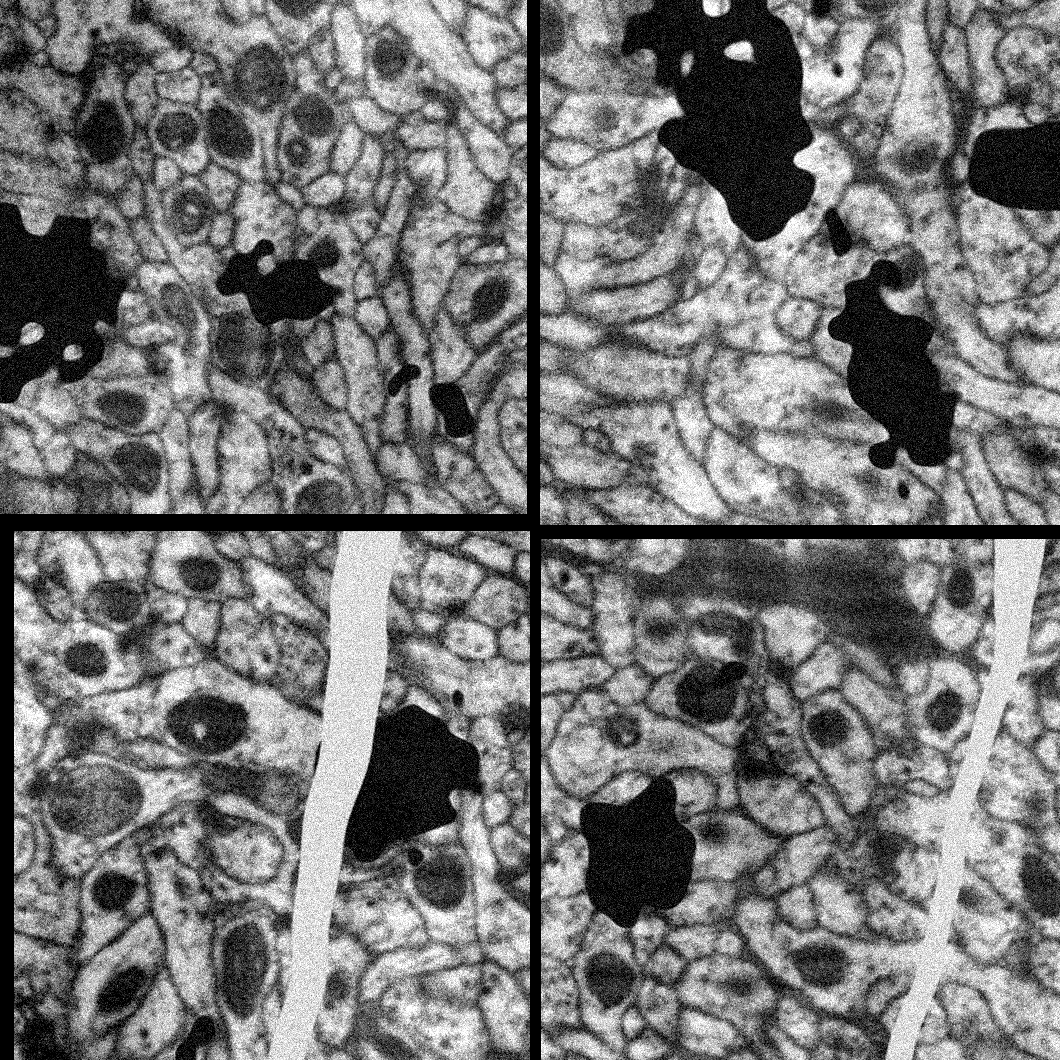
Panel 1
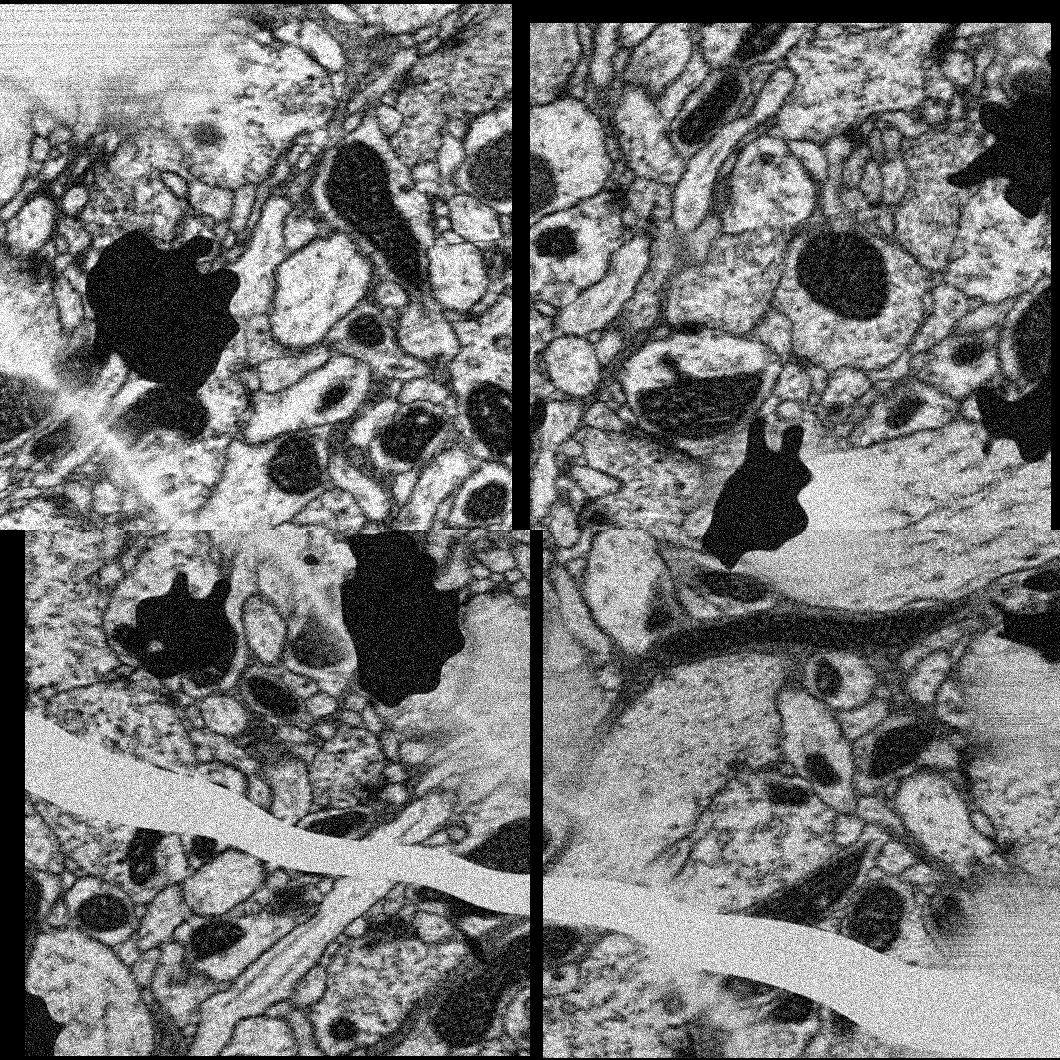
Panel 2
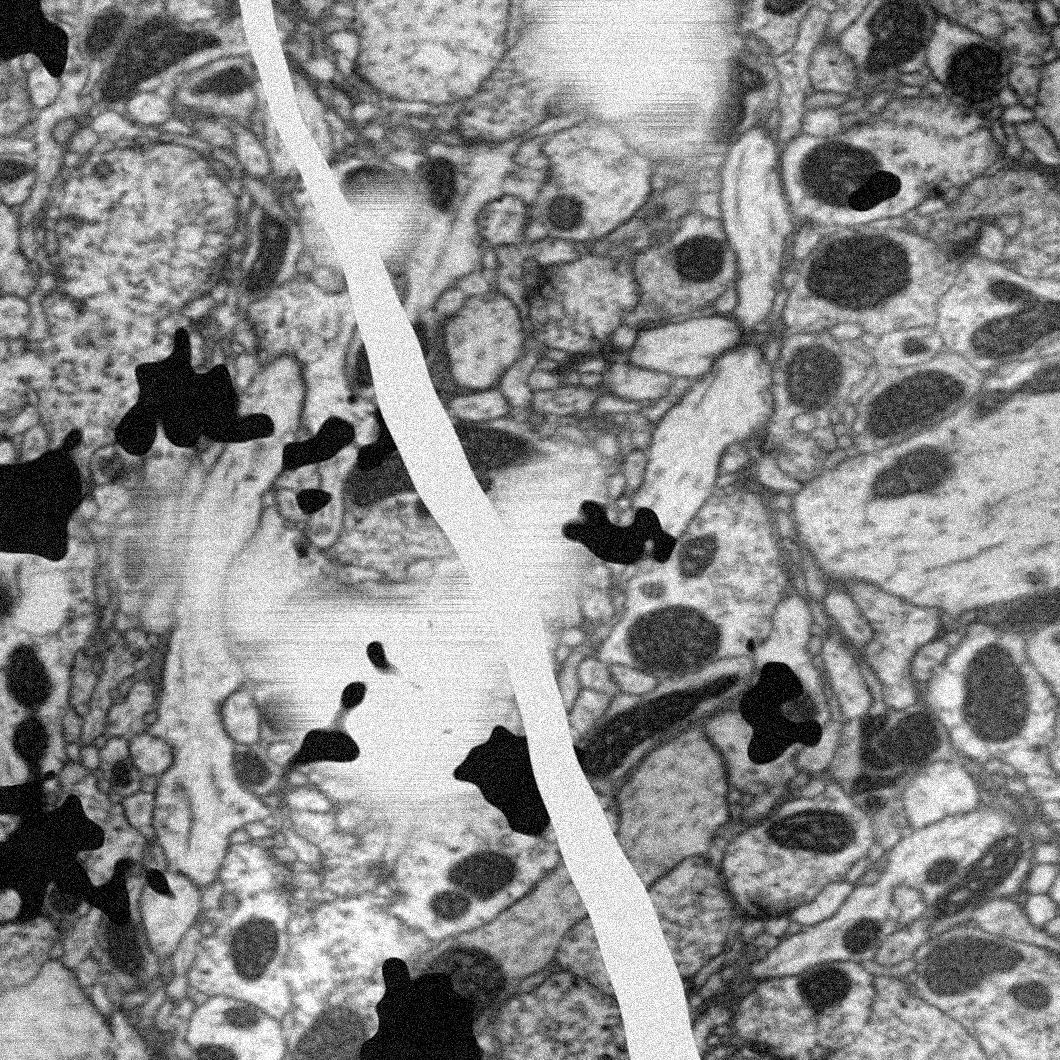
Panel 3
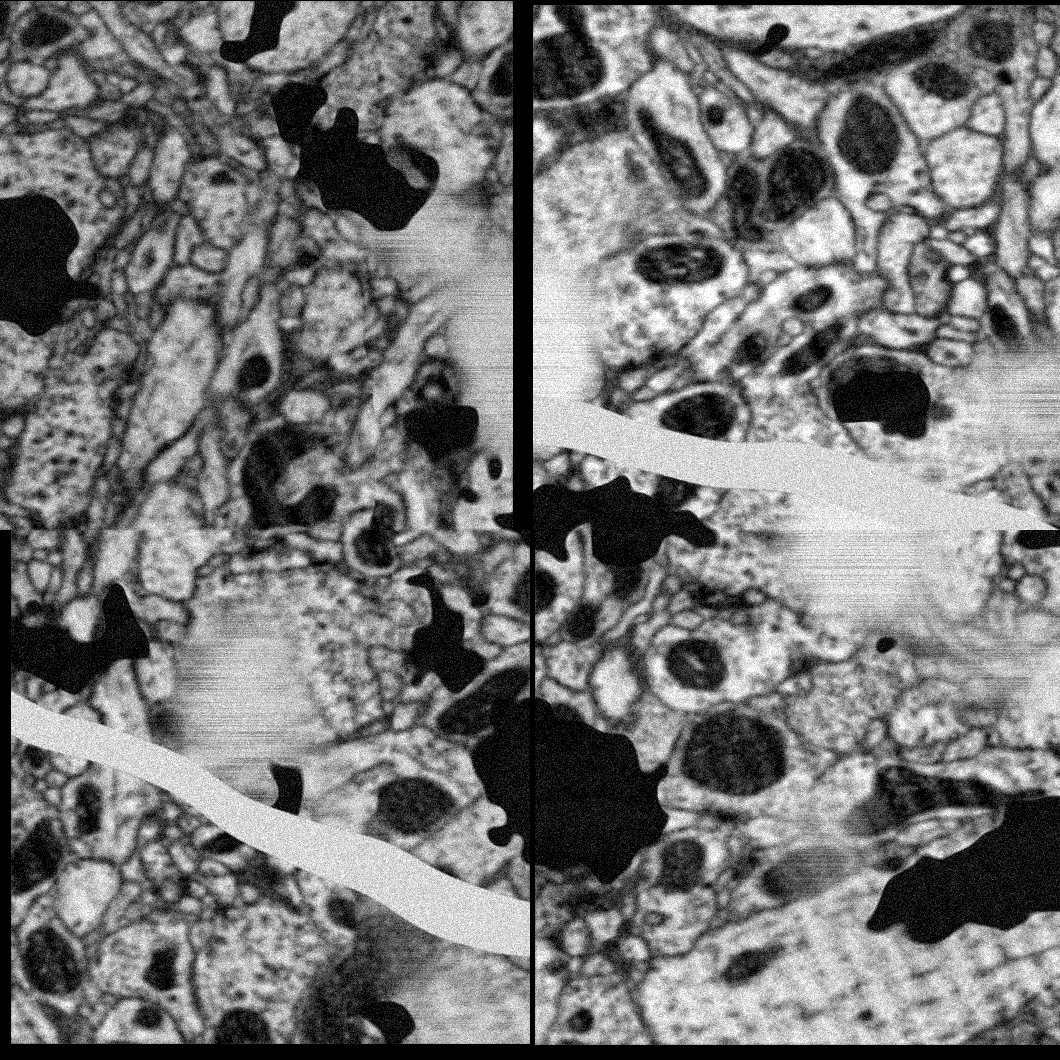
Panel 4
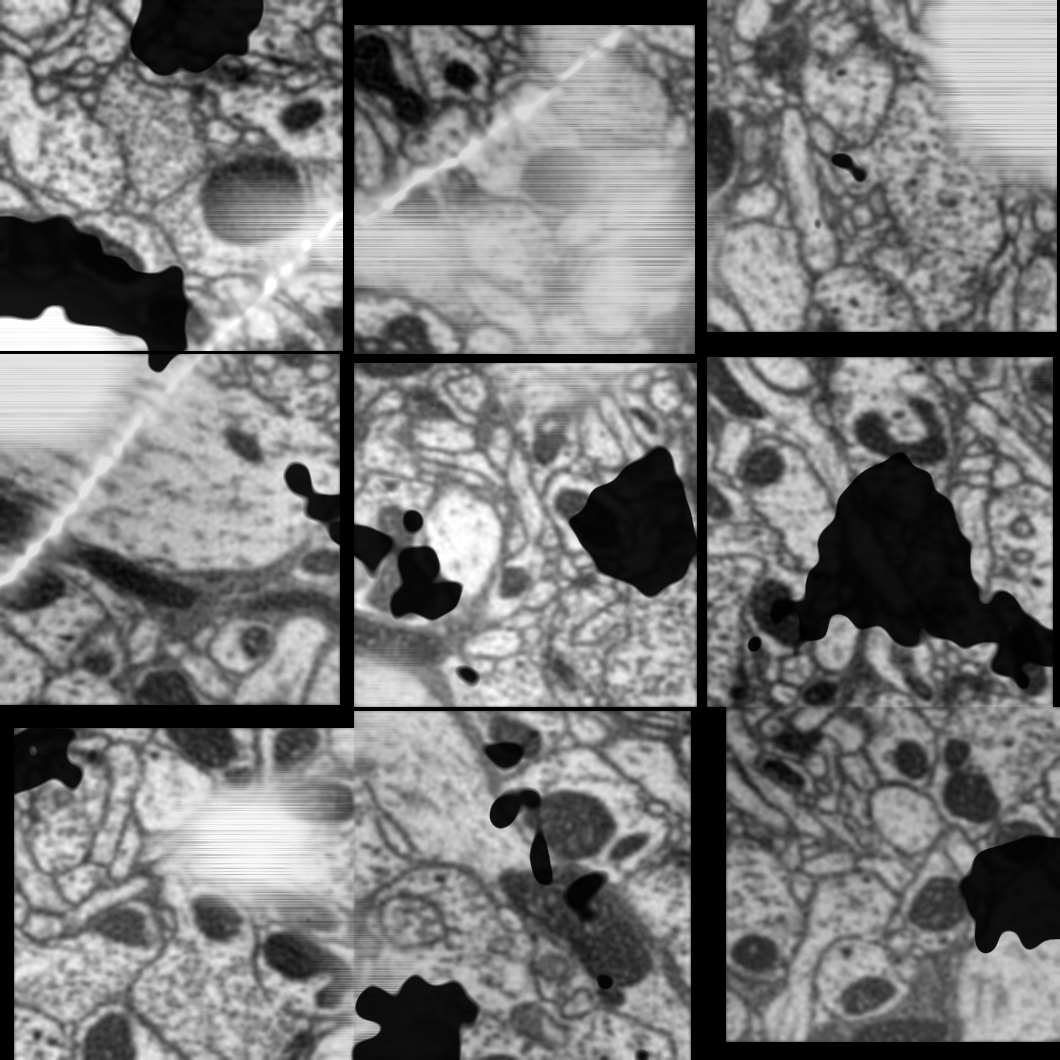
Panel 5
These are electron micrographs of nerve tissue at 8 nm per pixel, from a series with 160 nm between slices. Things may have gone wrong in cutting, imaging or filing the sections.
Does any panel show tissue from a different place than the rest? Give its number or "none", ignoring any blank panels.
1

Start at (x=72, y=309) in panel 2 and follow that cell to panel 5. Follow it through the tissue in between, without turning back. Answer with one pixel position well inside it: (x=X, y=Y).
(x=1000, y=317)

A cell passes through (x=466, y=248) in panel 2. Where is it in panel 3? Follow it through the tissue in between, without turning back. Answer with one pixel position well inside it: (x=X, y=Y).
(x=485, y=338)

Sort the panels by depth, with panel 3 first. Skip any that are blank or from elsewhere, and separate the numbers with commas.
3, 4, 5, 2

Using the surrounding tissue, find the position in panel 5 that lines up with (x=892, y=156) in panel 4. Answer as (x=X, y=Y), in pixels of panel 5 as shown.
(x=75, y=669)

